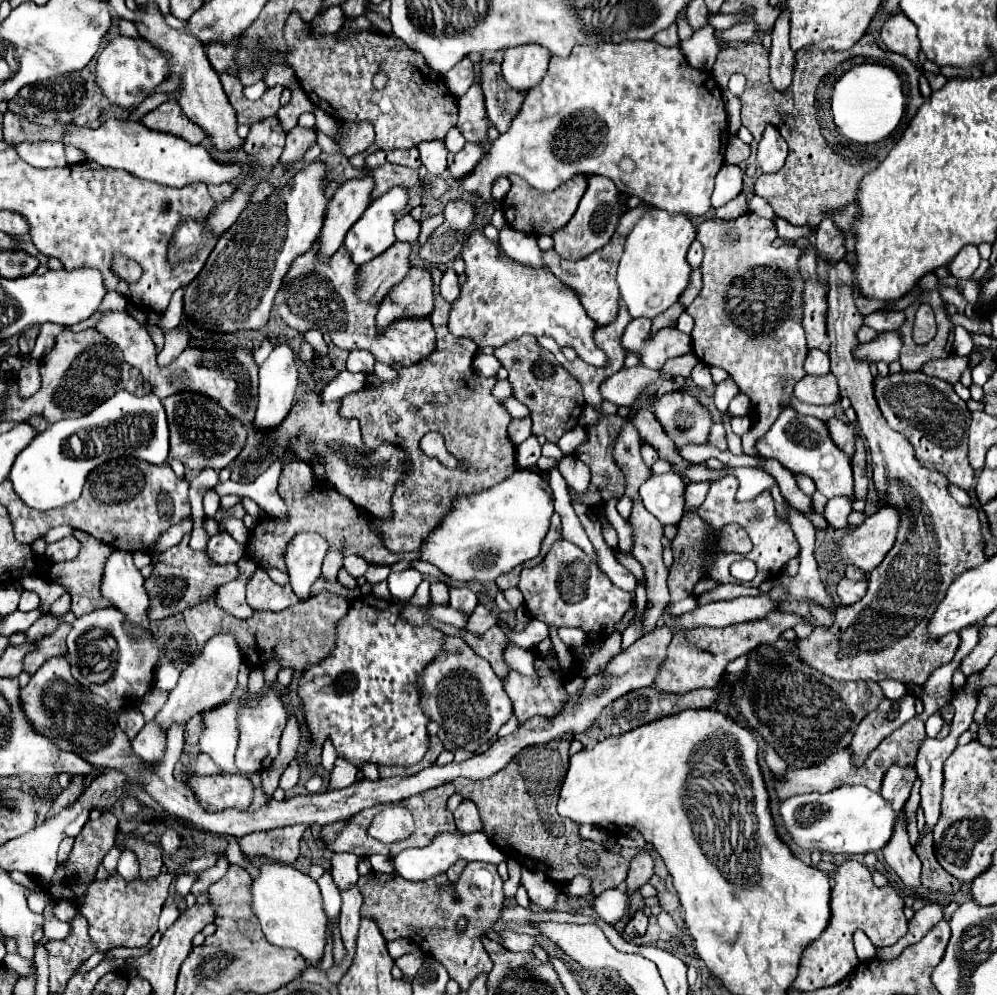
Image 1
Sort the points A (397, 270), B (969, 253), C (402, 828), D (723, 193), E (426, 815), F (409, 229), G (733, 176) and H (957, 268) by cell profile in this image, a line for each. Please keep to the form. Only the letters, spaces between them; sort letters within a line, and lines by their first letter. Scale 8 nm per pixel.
A
B H
C
D G
E
F

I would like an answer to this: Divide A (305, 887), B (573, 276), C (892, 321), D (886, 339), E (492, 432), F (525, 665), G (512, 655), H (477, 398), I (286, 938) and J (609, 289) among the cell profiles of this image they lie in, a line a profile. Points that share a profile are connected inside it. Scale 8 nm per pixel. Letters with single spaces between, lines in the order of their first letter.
A I
B J
C
D
E H
F G

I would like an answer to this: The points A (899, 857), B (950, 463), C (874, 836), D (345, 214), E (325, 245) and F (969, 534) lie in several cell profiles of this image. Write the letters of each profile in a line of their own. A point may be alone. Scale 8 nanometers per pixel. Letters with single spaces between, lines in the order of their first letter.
A
B
C
D E
F

